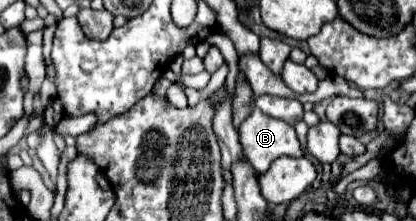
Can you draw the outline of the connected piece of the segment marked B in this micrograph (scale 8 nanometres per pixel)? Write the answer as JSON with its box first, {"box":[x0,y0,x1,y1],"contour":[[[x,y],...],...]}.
{"box":[239,108,303,174],"contour":[[[255,108],[239,128],[239,142],[253,168],[263,174],[281,156],[303,156],[295,128],[281,118],[273,118]]]}

